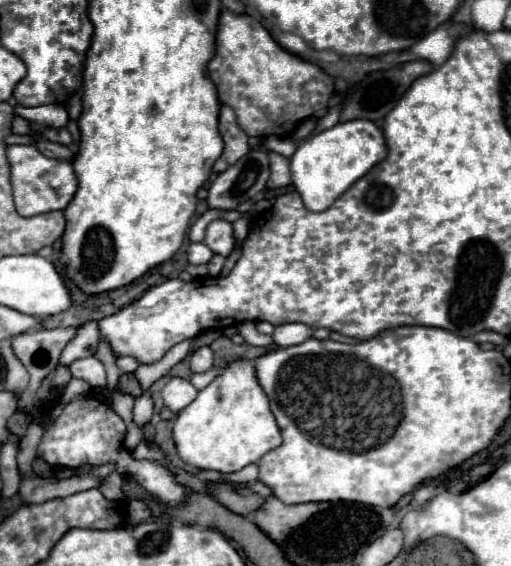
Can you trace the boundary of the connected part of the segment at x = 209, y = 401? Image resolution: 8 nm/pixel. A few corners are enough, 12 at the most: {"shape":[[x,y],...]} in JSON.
{"shape":[[248,360],[178,412],[178,456],[236,472],[282,444]]}

